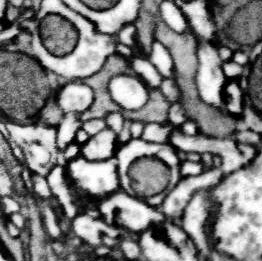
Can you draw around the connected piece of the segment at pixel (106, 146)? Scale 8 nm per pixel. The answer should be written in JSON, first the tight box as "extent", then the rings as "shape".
{"extent":[82,129,118,161],"shape":[[[104,129],[98,135],[94,135],[88,143],[82,145],[82,157],[90,161],[110,159],[116,153],[116,143],[118,143],[116,133],[112,129]]]}

